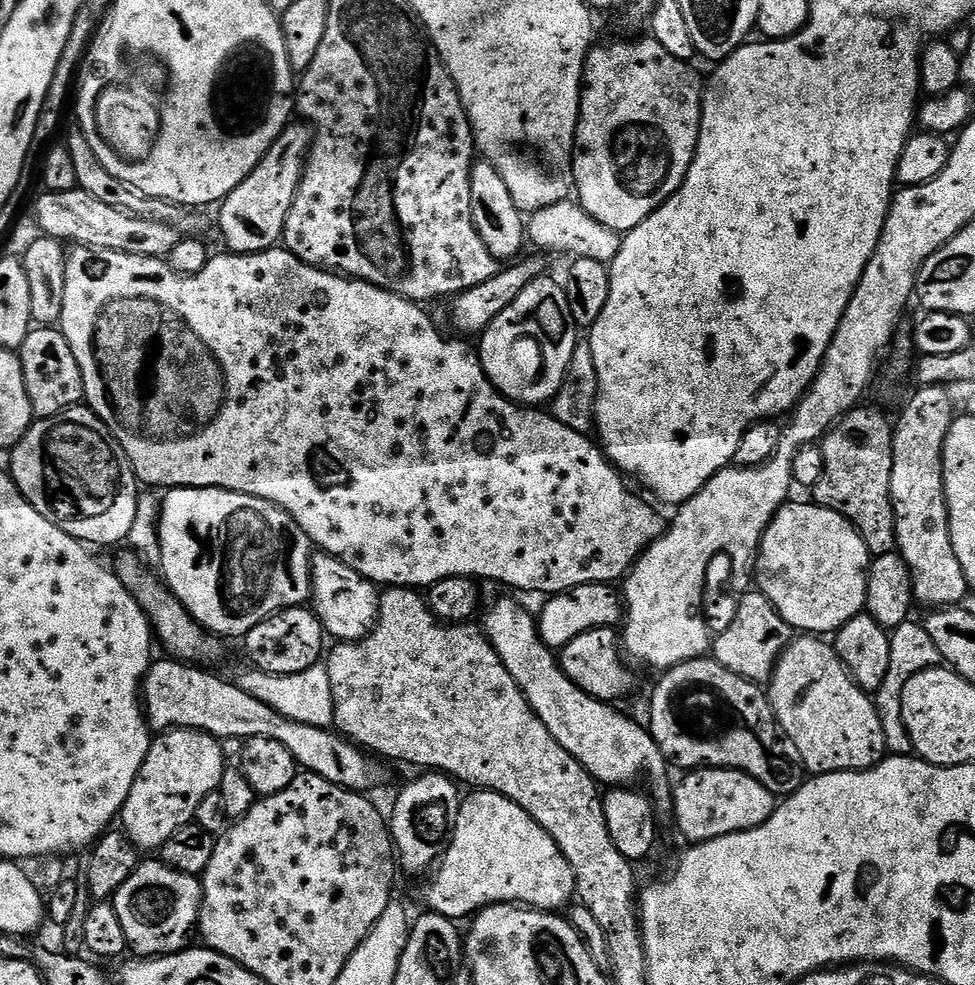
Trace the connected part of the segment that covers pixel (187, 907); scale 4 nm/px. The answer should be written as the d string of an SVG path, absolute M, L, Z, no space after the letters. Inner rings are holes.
M152 858L139 865L115 894L114 903L122 930L126 930L129 949L140 958L169 956L189 947L188 940L200 923L200 904L204 901L201 881L190 874L167 868L159 859Z

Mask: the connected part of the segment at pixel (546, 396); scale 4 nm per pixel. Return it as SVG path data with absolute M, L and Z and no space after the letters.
M545 274L530 282L530 286L521 290L518 298L514 298L514 302L510 302L510 306L506 306L506 310L502 310L502 314L498 314L498 318L494 318L494 322L490 322L488 329L479 337L478 355L488 379L509 400L525 406L544 406L555 400L558 390L564 384L578 343L578 329L572 323L566 294L560 280L551 280L550 276Z

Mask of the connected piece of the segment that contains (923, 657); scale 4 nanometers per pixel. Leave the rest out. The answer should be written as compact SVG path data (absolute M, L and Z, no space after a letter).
M909 618L901 622L890 632L890 662L886 670L886 678L882 678L882 686L874 693L876 713L882 722L884 731L884 747L891 755L906 756L912 752L912 739L902 722L902 690L914 674L925 672L927 668L935 668L941 663L938 646L934 646L934 638L924 629L923 623Z

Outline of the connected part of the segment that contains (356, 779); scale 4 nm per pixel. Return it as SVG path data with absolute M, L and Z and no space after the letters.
M175 658L157 659L149 668L147 676L144 677L142 685L142 707L144 715L148 721L149 729L153 733L163 734L173 730L191 730L194 732L207 732L210 736L215 736L221 741L253 740L254 738L274 738L274 742L282 742L286 750L296 759L297 765L305 772L313 772L315 776L326 778L326 782L337 784L340 788L347 788L349 792L367 793L367 788L372 788L380 780L380 772L371 764L369 753L361 750L351 740L343 735L337 734L328 728L314 728L309 724L294 722L278 710L266 706L264 702L258 702L246 690L240 688L239 683L223 680L220 676L215 676L212 672L207 672L207 667L193 666L188 662L181 662Z

